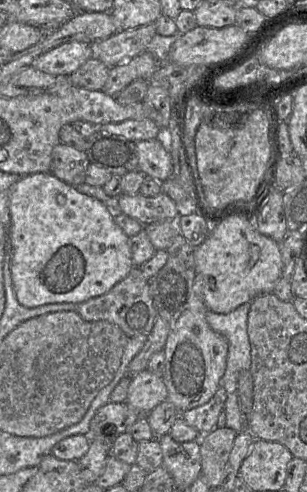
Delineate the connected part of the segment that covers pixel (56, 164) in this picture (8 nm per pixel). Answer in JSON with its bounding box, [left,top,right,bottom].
[50,143,89,186]

